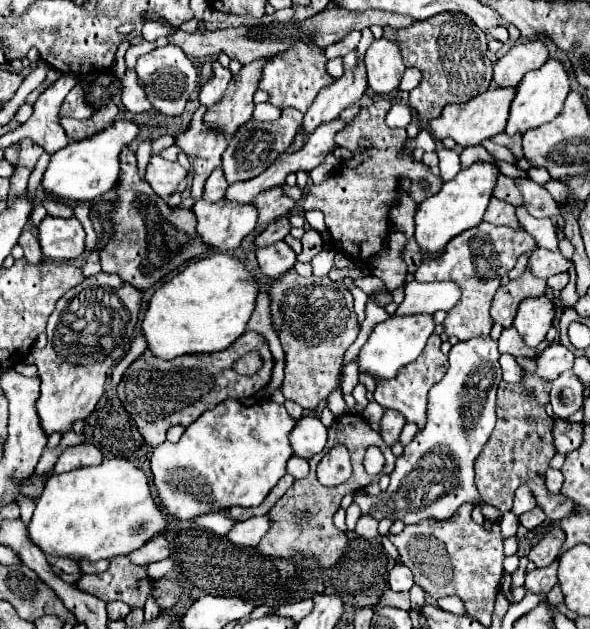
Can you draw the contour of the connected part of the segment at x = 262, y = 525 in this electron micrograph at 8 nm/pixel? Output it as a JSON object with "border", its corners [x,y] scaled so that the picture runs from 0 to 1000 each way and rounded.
{"border":[[[458,819],[447,822],[424,822],[417,828],[407,828],[393,838],[393,844],[383,851],[393,863],[400,866],[414,866],[414,870],[434,870],[441,863],[441,857],[454,847],[458,841]]]}

